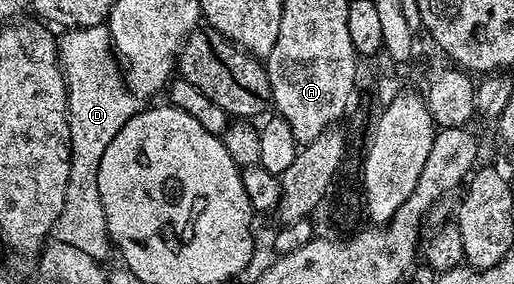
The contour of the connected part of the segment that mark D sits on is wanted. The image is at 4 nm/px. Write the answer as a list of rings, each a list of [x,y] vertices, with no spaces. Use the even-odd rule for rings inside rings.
[[[107,24],[81,25],[64,32],[68,33],[59,34],[58,37],[58,52],[64,81],[68,84],[72,166],[54,237],[62,243],[79,247],[86,255],[104,263],[108,256],[113,256],[114,246],[112,236],[108,233],[102,195],[98,191],[98,167],[102,163],[102,155],[106,155],[106,147],[114,143],[114,135],[118,135],[118,131],[122,131],[122,127],[126,127],[126,123],[141,112],[141,98],[128,87],[113,53],[112,36],[108,34]]]

